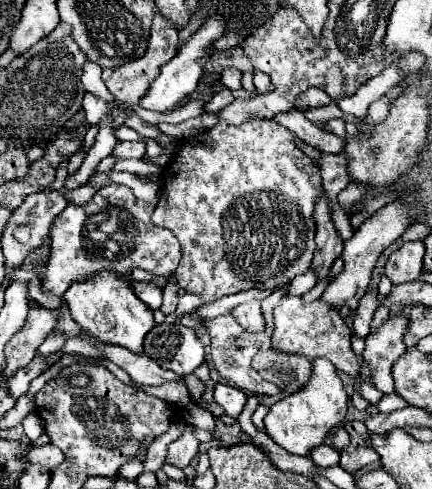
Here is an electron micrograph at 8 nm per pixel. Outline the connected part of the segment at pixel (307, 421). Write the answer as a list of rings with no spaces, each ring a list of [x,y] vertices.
[[[314,359],[312,365],[314,373],[308,385],[304,385],[304,389],[300,389],[298,393],[292,393],[272,405],[270,413],[264,419],[268,437],[292,455],[310,455],[314,447],[324,443],[330,429],[344,421],[348,409],[348,397],[336,369],[332,369],[332,365],[324,359]]]

